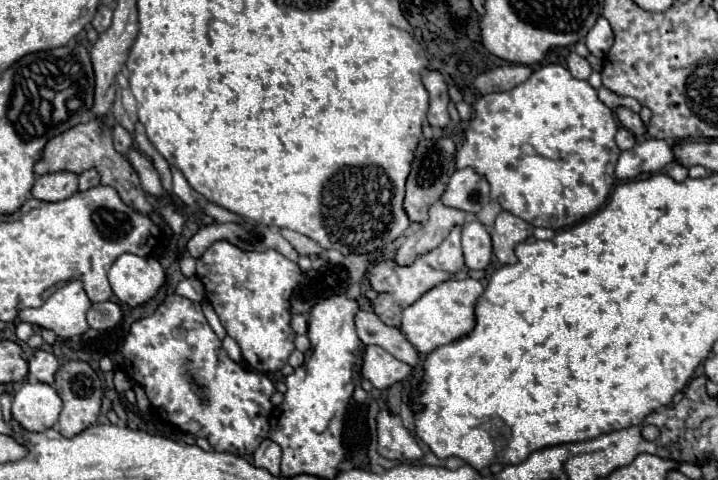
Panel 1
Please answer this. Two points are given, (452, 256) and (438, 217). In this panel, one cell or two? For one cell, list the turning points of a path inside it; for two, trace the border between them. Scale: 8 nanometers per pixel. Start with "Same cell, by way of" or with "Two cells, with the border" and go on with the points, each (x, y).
Two cells, with the border (413, 264), (419, 256), (423, 256), (423, 254), (431, 252), (438, 245), (441, 245), (441, 242), (445, 240), (449, 232), (456, 225), (462, 225)

